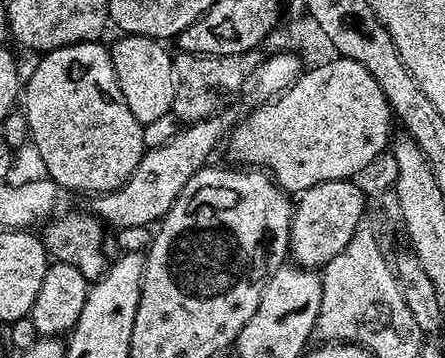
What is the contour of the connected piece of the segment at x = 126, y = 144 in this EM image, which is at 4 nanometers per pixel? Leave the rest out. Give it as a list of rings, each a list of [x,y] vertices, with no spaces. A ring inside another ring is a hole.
[[[99,41],[74,43],[73,45],[65,45],[61,49],[53,49],[46,52],[40,58],[43,60],[39,64],[36,62],[31,68],[30,75],[26,76],[25,90],[21,95],[21,112],[27,120],[30,142],[34,143],[37,149],[40,150],[42,160],[45,161],[45,169],[50,179],[54,183],[58,183],[60,188],[66,190],[68,187],[71,191],[91,191],[90,193],[116,191],[121,185],[125,185],[125,181],[129,181],[133,169],[137,169],[137,165],[141,161],[145,150],[143,145],[143,124],[137,121],[137,117],[133,117],[129,105],[125,105],[125,97],[117,85],[117,73],[113,69],[110,50],[106,46],[102,47],[101,44],[102,42]]]

